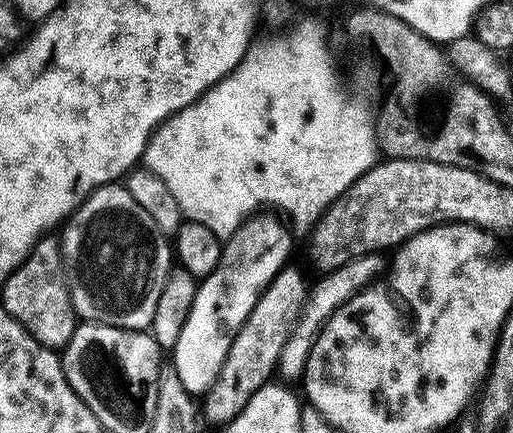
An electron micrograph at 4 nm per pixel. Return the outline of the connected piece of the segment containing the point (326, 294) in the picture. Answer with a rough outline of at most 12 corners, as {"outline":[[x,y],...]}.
{"outline":[[358,256],[310,289],[281,350],[278,375],[298,381],[323,324],[380,275]]}

